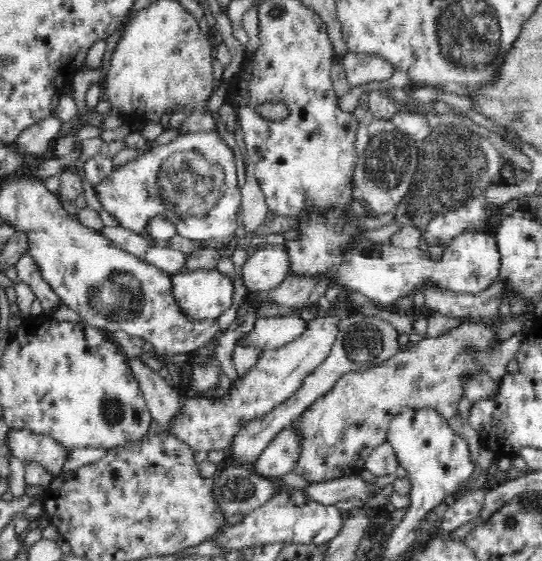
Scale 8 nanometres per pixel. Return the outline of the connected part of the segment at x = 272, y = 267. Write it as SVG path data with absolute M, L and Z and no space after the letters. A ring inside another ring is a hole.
M285 244L260 247L247 257L240 272L248 292L268 292L291 274L291 253Z

